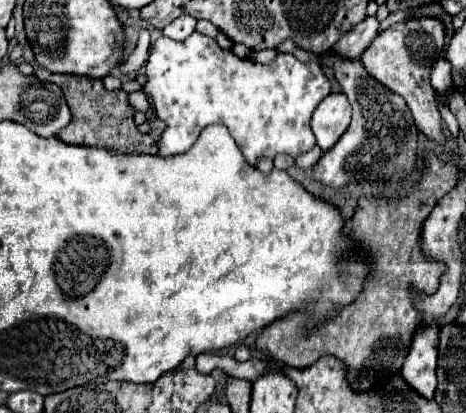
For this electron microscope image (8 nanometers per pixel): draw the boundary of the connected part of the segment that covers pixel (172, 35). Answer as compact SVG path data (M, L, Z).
M177 17L173 23L169 23L163 29L163 35L175 41L183 41L185 37L189 37L195 31L195 19L193 17Z

